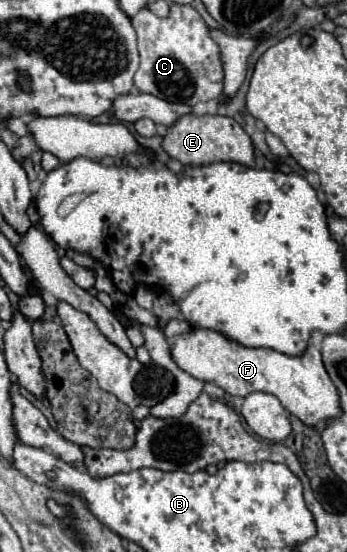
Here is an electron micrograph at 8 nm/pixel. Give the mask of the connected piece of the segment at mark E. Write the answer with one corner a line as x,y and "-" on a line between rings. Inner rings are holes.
183,115
177,119
173,127
167,129
167,135
163,137
163,149
177,161
189,167
201,167
217,161
235,161
245,167
255,167
255,155
253,155
253,143
251,137
243,131
243,127
231,119
221,115

